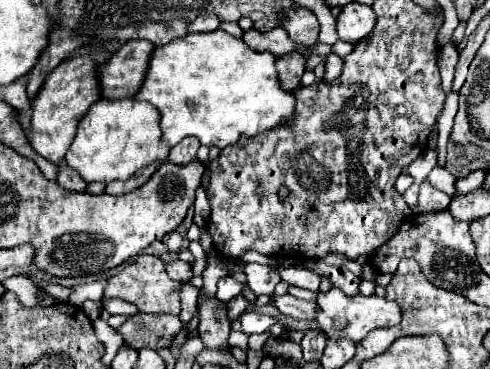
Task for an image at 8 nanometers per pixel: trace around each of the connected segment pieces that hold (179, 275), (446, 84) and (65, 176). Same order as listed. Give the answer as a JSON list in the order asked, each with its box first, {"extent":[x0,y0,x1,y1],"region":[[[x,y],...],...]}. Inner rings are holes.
[{"extent":[166,260,192,282],"region":[[[174,260],[166,265],[169,277],[177,282],[185,282],[185,269],[192,269],[192,265],[182,260]]]},{"extent":[438,40,459,92],"region":[[[450,40],[439,52],[438,66],[441,76],[441,86],[444,92],[452,91],[455,67],[459,59],[459,52]]]},{"extent":[57,166,87,192],"region":[[[59,166],[57,182],[59,182],[59,186],[65,188],[65,190],[73,190],[73,192],[85,192],[85,190],[87,190],[85,180],[81,180],[81,176],[77,176],[77,172],[73,172],[73,170],[67,168],[67,166]]]}]

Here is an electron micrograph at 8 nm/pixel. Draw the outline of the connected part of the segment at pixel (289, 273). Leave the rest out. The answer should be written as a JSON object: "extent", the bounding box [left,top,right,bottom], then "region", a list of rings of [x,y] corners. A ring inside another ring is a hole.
{"extent":[271,264,319,292],"region":[[[271,264],[273,270],[277,270],[281,274],[281,278],[291,284],[291,286],[299,286],[299,288],[307,288],[317,292],[319,290],[319,276],[307,268],[293,268],[293,266],[275,266]]]}

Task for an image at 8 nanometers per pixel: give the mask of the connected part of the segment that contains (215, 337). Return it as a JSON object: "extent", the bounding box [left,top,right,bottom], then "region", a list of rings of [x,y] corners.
{"extent":[199,298,231,352],"region":[[[217,298],[213,300],[199,300],[199,336],[205,344],[205,348],[225,348],[231,352],[231,346],[227,344],[229,338],[229,320],[227,320],[227,310],[223,308],[223,302]]]}

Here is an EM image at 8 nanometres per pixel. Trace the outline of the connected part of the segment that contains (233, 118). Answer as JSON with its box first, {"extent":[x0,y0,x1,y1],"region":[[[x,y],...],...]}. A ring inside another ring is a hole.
{"extent":[133,32,295,148],"region":[[[197,32],[187,34],[181,40],[171,40],[165,46],[155,46],[149,56],[149,68],[143,78],[141,90],[135,92],[133,100],[151,102],[161,114],[161,142],[175,146],[187,136],[195,136],[203,146],[225,148],[235,144],[241,134],[255,136],[259,132],[271,130],[289,118],[295,110],[295,96],[283,90],[277,82],[277,70],[273,66],[275,56],[269,52],[255,52],[243,40],[231,34],[217,32]]]}

